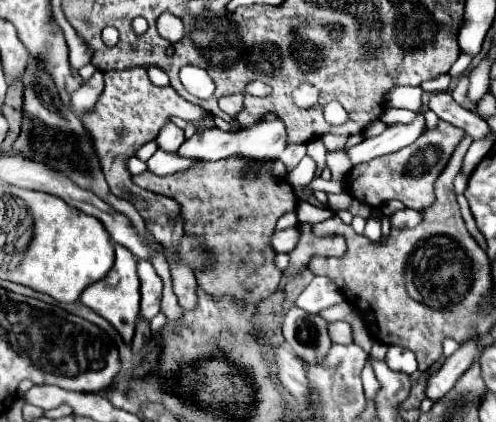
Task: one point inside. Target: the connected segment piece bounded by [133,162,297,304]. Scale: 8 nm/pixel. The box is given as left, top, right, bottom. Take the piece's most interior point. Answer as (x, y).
(237, 218)

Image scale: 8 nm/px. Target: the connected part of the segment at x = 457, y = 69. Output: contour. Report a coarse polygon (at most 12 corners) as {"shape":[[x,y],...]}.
{"shape":[[461,54],[457,62],[451,66],[449,74],[453,78],[461,76],[473,56]]}

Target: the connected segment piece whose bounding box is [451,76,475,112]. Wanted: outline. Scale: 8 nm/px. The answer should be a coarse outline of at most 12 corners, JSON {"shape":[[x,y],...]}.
{"shape":[[459,78],[457,88],[451,92],[455,102],[475,112],[475,106],[467,100],[469,78]]}

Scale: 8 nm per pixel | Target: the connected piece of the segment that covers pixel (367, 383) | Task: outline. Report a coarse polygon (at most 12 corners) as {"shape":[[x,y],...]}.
{"shape":[[367,360],[361,378],[365,394],[373,398],[379,390],[371,362]]}

